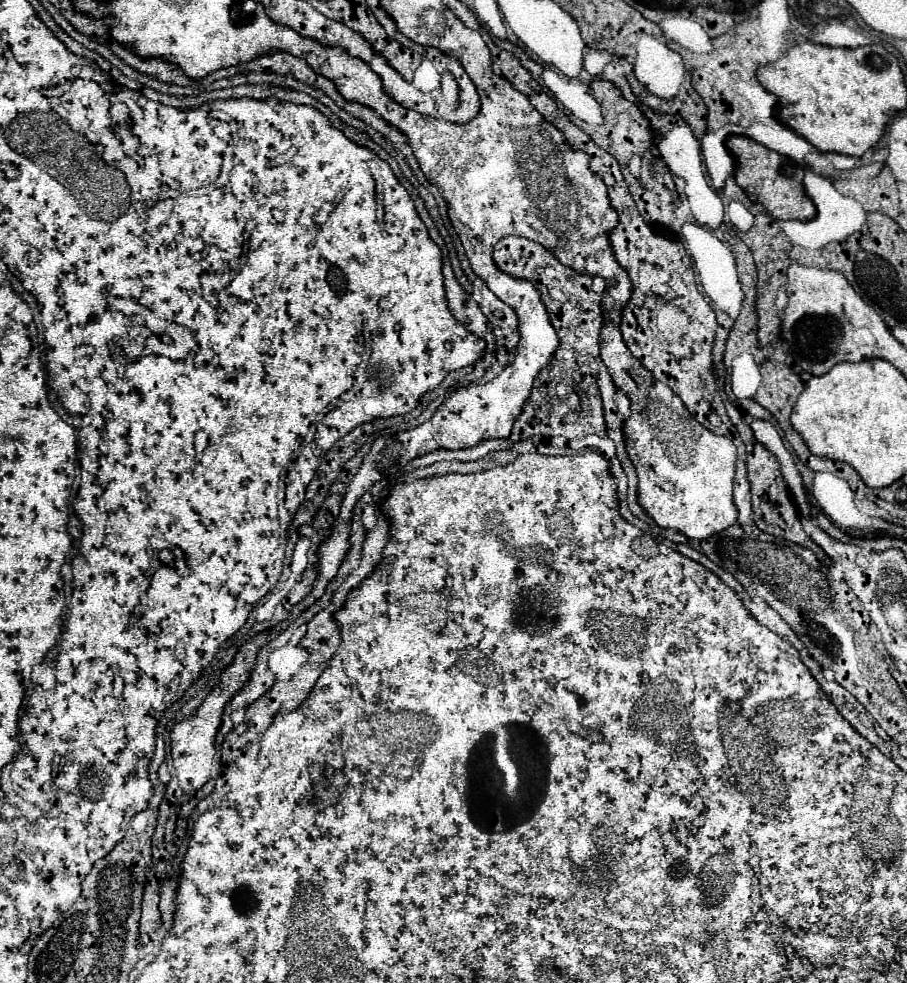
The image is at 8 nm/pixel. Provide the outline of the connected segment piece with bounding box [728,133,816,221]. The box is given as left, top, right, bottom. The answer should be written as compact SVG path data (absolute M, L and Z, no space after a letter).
M730 135L728 149L734 157L734 179L736 183L748 193L754 195L756 201L776 219L812 219L816 209L812 199L804 193L804 167L800 163L794 163L792 159L760 145L758 141L746 137L746 135Z

